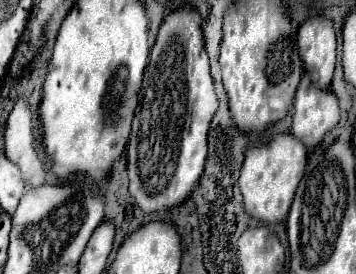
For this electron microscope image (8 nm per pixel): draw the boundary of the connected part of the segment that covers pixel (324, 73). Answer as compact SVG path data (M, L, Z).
M324 17L304 21L298 31L298 51L314 85L328 89L336 67L336 35L332 21Z

